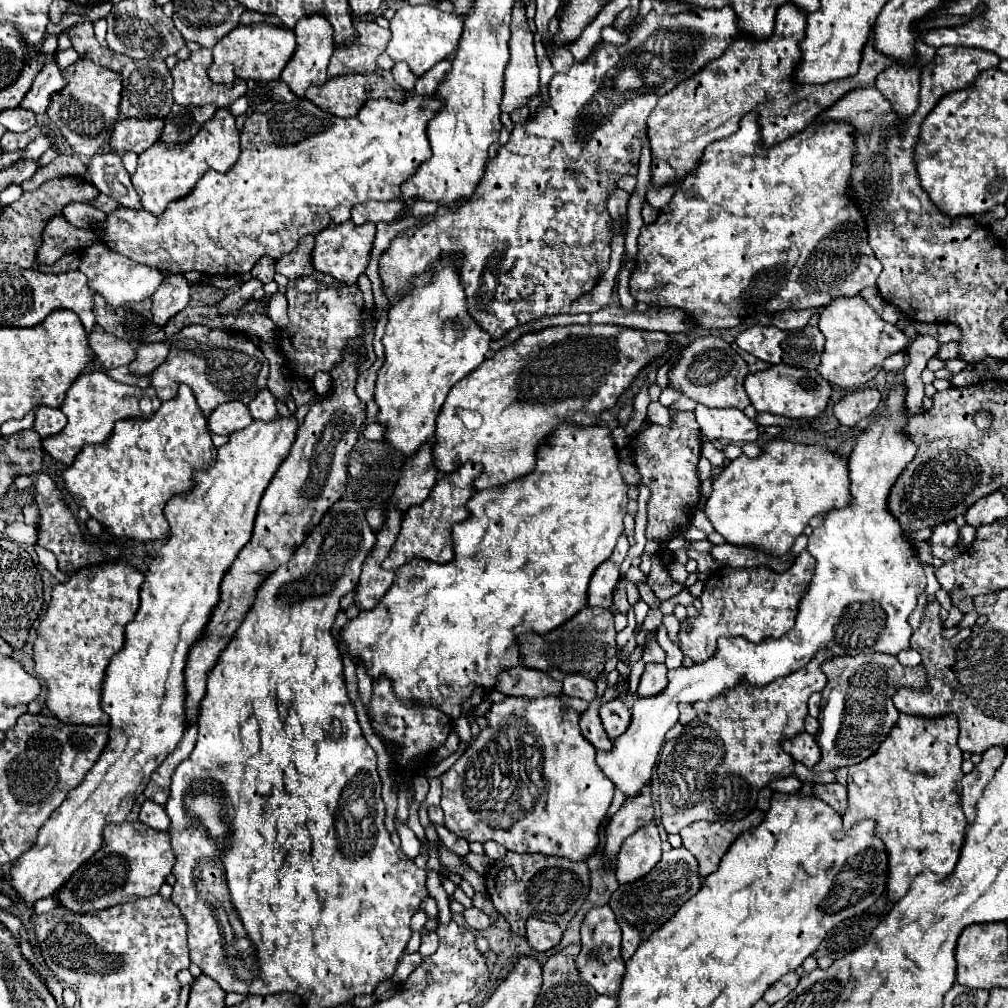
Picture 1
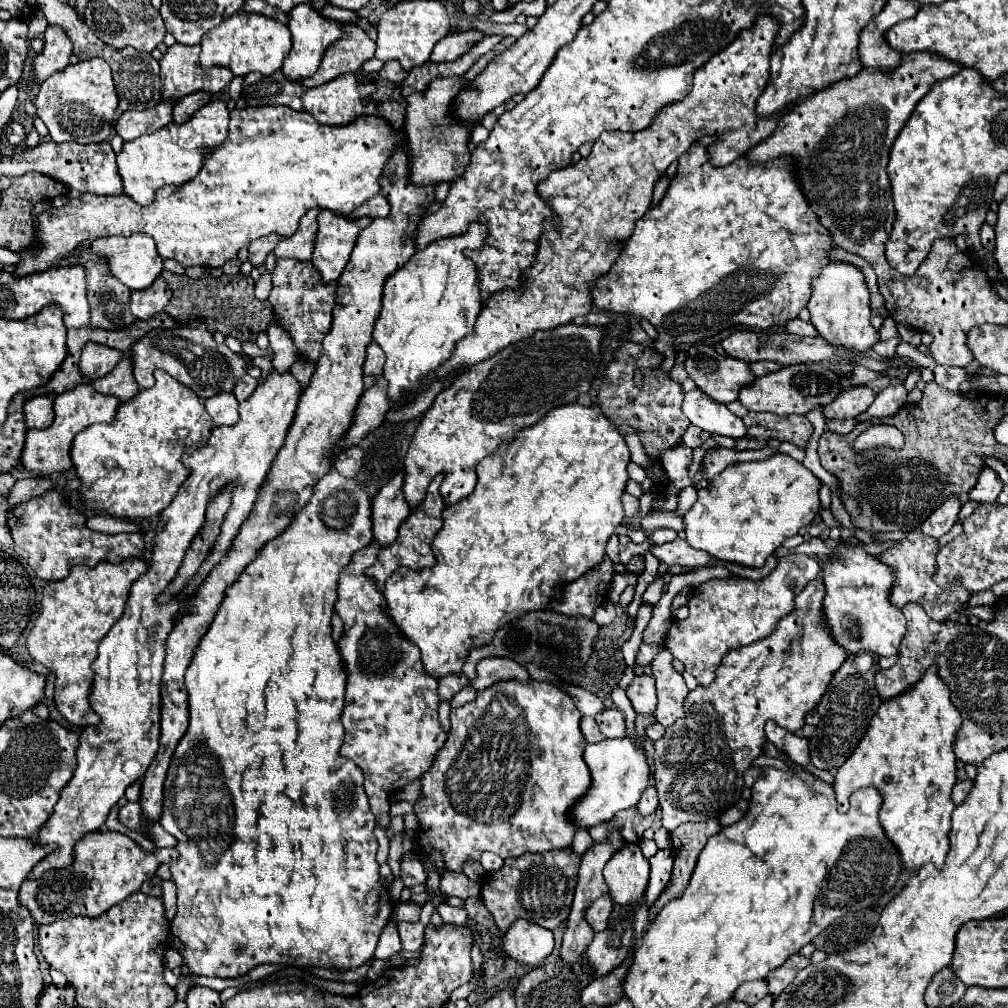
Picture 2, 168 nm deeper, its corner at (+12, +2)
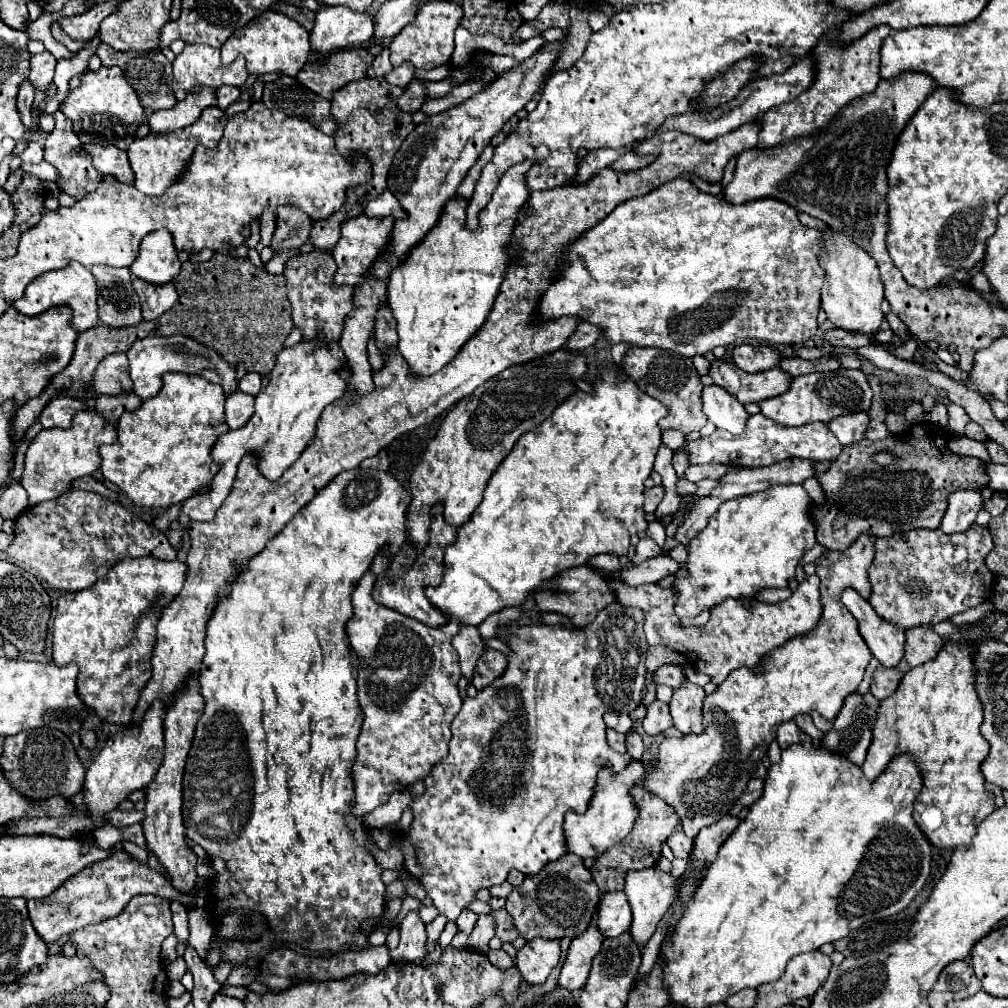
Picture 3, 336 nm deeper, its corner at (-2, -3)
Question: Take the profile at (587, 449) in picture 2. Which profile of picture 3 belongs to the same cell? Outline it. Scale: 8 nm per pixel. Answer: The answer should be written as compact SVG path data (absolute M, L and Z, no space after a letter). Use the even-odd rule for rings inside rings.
M606 373L596 385L594 385L594 393L584 393L578 391L574 393L570 399L566 399L554 413L552 417L548 417L542 425L538 425L534 431L524 433L520 437L520 441L514 445L512 453L508 453L508 457L498 465L498 469L492 473L486 491L484 491L484 499L478 505L478 509L474 511L474 515L470 517L470 521L466 521L462 527L458 527L458 535L456 541L452 545L448 545L448 549L444 551L444 579L438 587L426 587L426 595L430 597L432 605L436 605L436 609L440 609L446 617L456 617L460 619L460 623L464 625L474 625L478 627L486 617L506 609L506 607L516 607L522 605L528 599L528 593L532 595L542 583L552 583L562 571L570 569L570 567L578 567L588 563L590 557L600 555L600 553L612 553L612 555L626 555L628 553L628 545L634 533L642 533L646 531L646 511L642 509L642 491L644 491L644 481L650 477L652 467L654 467L654 457L658 453L658 447L662 445L660 441L660 427L658 421L666 415L666 407L644 395L632 381L628 381L628 377L620 377L616 373Z

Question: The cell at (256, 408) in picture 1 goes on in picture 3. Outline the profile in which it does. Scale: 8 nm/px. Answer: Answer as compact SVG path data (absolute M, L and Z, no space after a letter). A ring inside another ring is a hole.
M246 373L242 379L240 379L240 385L238 385L240 391L248 393L248 395L256 395L260 393L262 389L262 377L258 373Z

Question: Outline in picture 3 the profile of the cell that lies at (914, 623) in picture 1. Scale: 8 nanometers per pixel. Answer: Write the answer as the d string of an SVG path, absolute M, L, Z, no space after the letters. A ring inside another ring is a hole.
M972 525L964 533L946 535L940 529L914 529L908 533L898 533L886 539L876 539L876 555L868 569L872 593L870 603L880 617L892 621L904 629L914 625L936 625L940 621L948 621L956 613L968 611L982 601L990 599L994 593L994 575L984 565L984 557L994 547L992 537L986 527Z

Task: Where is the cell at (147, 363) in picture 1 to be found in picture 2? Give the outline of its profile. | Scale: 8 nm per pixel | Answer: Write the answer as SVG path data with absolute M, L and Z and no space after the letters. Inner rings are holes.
M128 354L118 362L118 366L108 376L104 376L100 380L94 380L92 386L94 386L96 392L106 394L106 396L114 396L120 402L128 402L140 390L136 380L134 380L134 376L132 376Z

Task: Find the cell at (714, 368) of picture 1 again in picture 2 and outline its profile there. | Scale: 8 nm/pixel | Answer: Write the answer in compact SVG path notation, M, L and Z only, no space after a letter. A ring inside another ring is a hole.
M706 344L692 346L684 366L696 386L720 404L738 400L742 386L752 384L756 378L746 362L718 354Z

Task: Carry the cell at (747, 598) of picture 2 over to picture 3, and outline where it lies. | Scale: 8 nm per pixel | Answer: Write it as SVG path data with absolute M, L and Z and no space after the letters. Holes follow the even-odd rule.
M806 575L804 581L798 583L798 589L780 603L752 601L752 605L746 607L742 601L722 601L716 609L710 609L710 619L702 627L682 627L674 613L676 594L672 587L664 589L658 583L626 587L618 581L614 587L618 589L622 605L644 611L644 633L648 645L672 647L674 651L686 655L688 661L694 661L702 673L710 675L712 683L720 685L732 669L754 667L764 653L784 645L794 635L808 633L816 625L822 613L818 583L816 575Z

